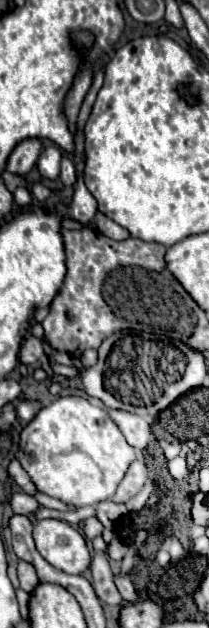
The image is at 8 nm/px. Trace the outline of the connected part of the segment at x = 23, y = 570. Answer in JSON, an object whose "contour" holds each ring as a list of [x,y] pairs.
{"contour":[[[18,561],[18,581],[20,581],[20,587],[28,593],[32,593],[38,585],[38,575],[36,575],[36,569],[32,563],[28,561]]]}

